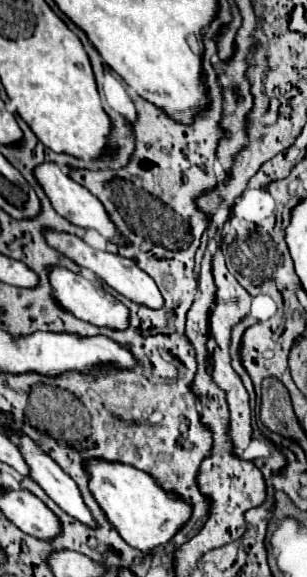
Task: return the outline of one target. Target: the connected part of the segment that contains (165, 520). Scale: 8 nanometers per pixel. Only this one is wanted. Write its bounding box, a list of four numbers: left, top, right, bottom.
[85,459,193,553]

